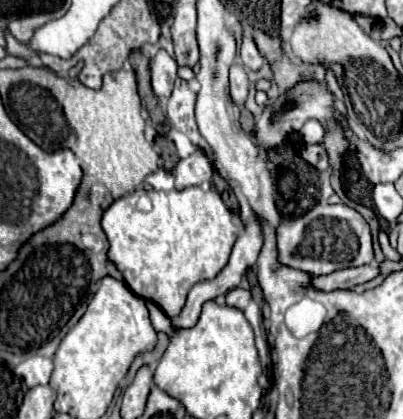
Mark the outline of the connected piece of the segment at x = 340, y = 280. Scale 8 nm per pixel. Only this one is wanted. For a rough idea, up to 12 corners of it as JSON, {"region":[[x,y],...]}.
{"region":[[374,264],[312,276],[314,290],[354,288],[378,274]]}

